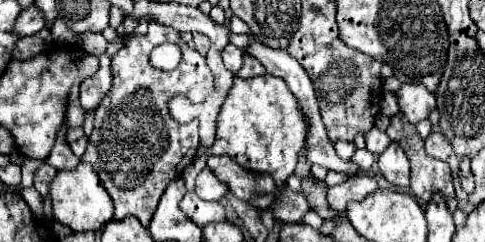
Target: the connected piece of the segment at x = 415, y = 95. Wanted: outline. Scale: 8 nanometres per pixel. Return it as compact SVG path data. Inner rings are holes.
M403 84L397 96L401 112L411 124L425 120L429 112L437 106L437 94L427 90L423 84Z

